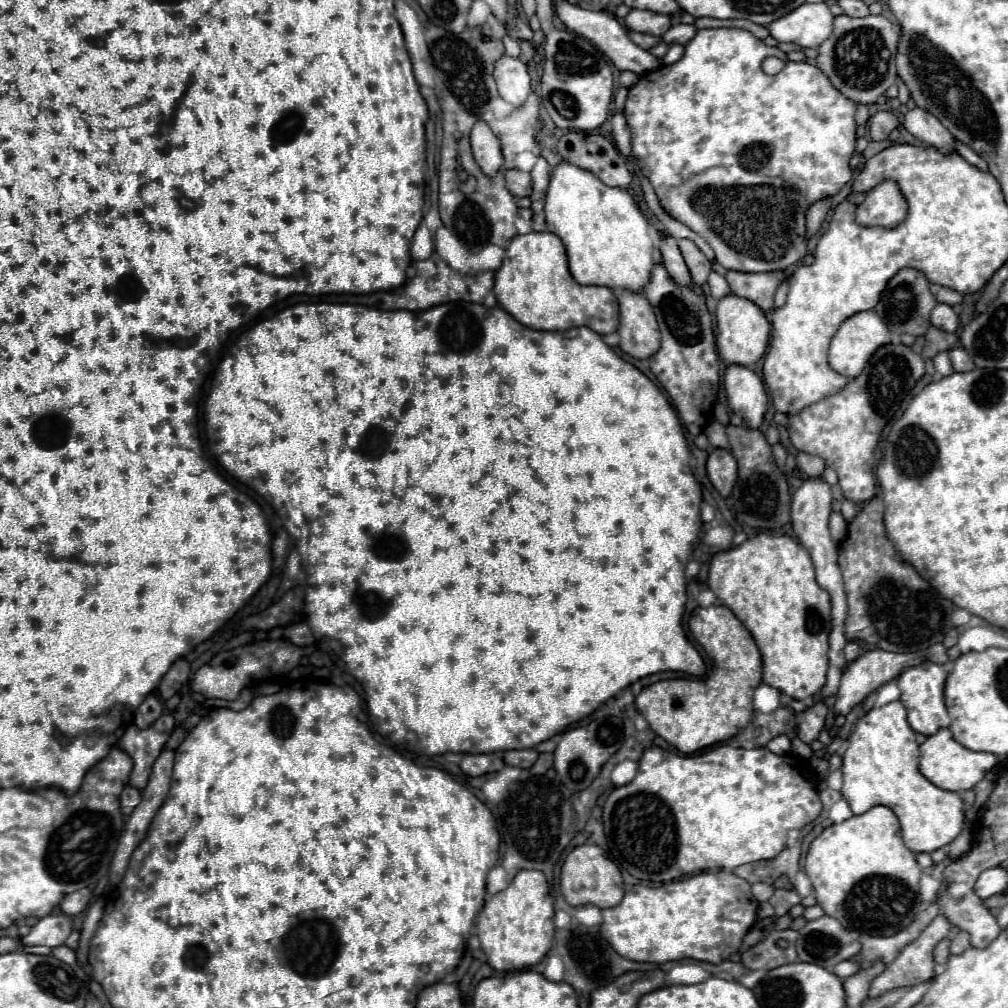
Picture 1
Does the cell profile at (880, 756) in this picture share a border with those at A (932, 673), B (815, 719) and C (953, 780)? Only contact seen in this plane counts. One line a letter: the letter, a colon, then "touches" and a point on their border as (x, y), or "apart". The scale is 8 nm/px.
A: touches (906, 716)
B: apart
C: touches (928, 779)

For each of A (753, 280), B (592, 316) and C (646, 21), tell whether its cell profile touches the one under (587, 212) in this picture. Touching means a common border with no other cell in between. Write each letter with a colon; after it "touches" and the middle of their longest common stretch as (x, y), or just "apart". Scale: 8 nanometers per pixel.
A: apart
B: touches (568, 266)
C: apart

